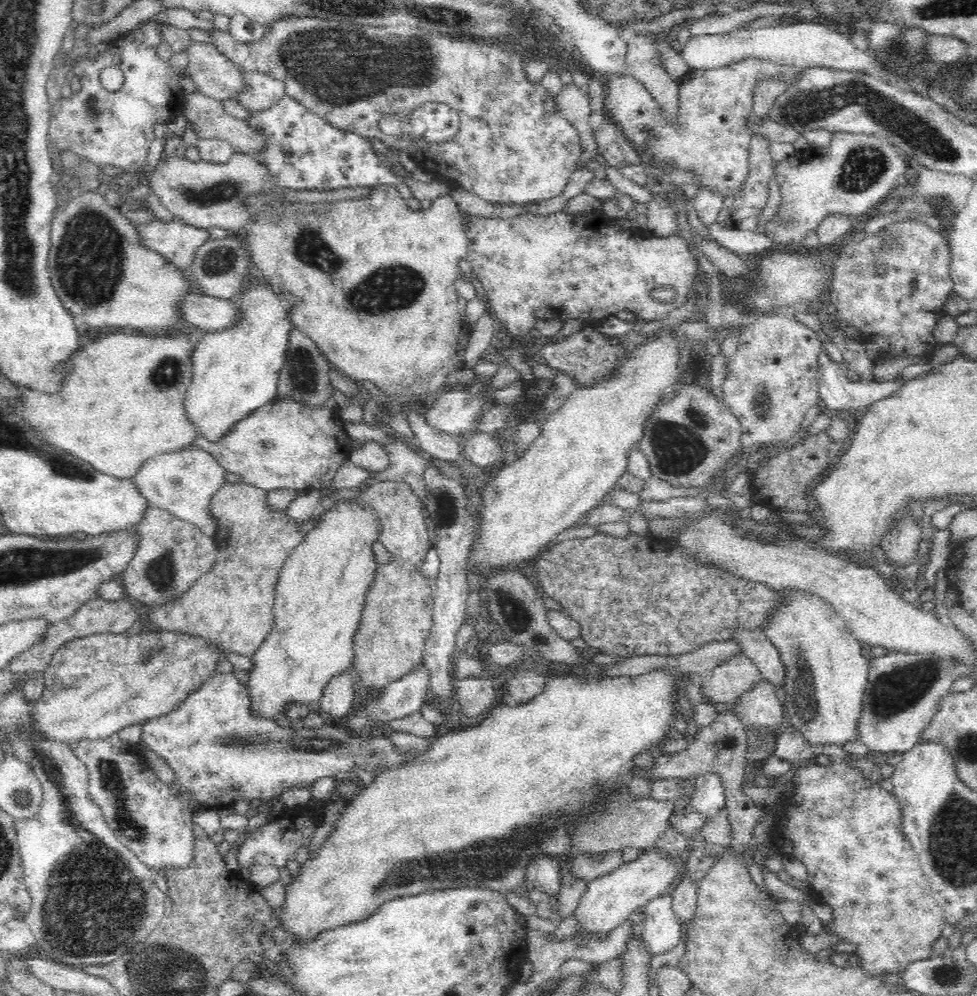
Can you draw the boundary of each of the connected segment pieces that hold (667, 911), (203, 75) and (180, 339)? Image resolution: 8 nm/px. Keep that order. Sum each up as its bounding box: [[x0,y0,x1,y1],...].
[[639,891,681,956],[185,41,245,100],[14,327,197,479]]

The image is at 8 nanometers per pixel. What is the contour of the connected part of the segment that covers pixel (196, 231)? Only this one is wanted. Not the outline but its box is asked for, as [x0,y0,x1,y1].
[137,218,208,271]

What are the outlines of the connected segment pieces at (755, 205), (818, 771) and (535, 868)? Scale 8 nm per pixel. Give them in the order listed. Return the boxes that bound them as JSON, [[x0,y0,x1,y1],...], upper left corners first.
[[718,134,775,229],[768,723,947,979],[525,854,562,896]]

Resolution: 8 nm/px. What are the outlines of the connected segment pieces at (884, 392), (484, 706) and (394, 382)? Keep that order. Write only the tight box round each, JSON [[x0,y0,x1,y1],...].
[[818,350,906,420],[455,678,498,725],[239,184,471,398]]

